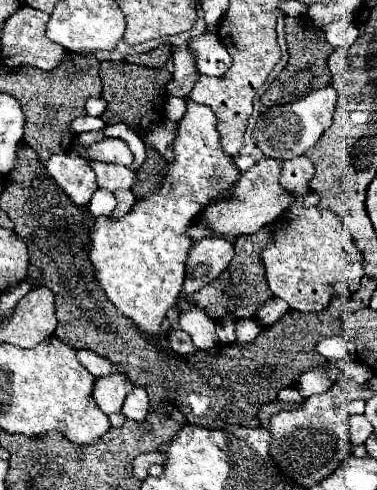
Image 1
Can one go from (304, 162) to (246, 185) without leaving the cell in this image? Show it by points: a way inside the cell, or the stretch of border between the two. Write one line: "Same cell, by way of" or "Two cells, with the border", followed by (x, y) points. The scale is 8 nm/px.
Two cells, with the border (283, 162), (283, 167), (280, 175), (280, 185), (282, 185), (282, 187), (286, 191), (289, 191), (289, 194), (294, 195), (295, 200)

